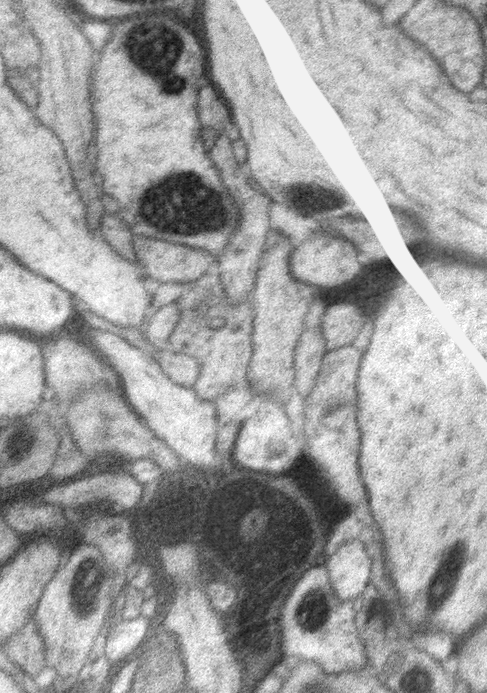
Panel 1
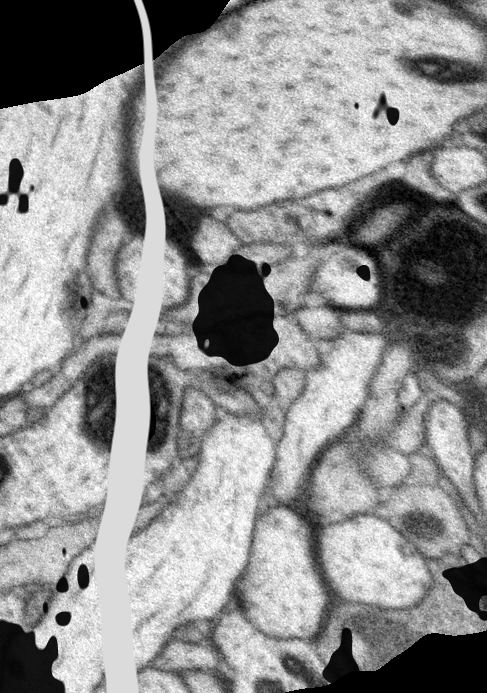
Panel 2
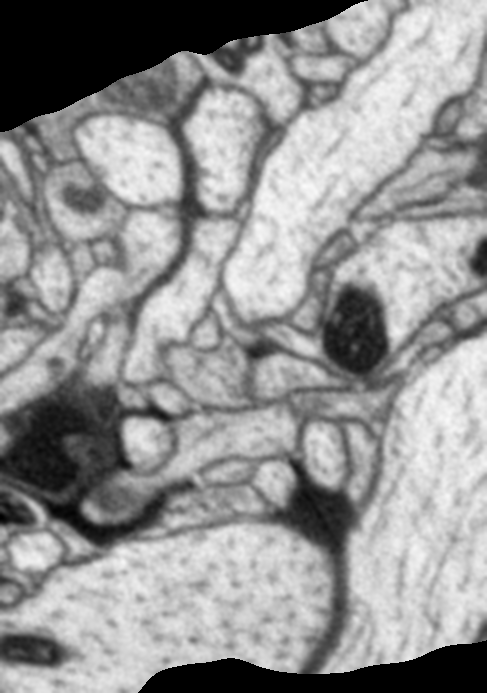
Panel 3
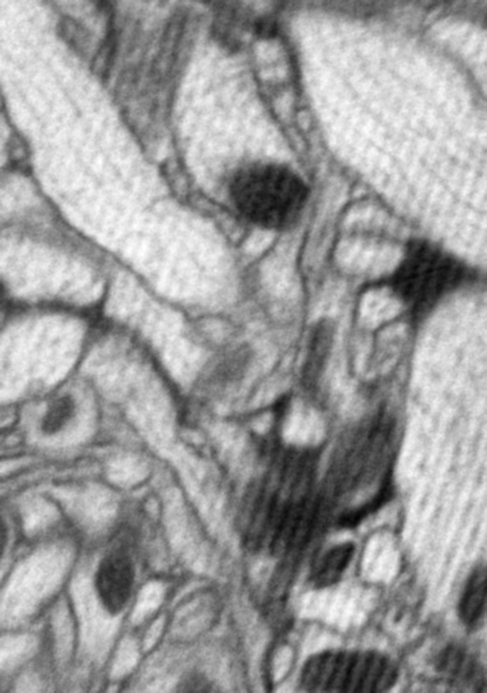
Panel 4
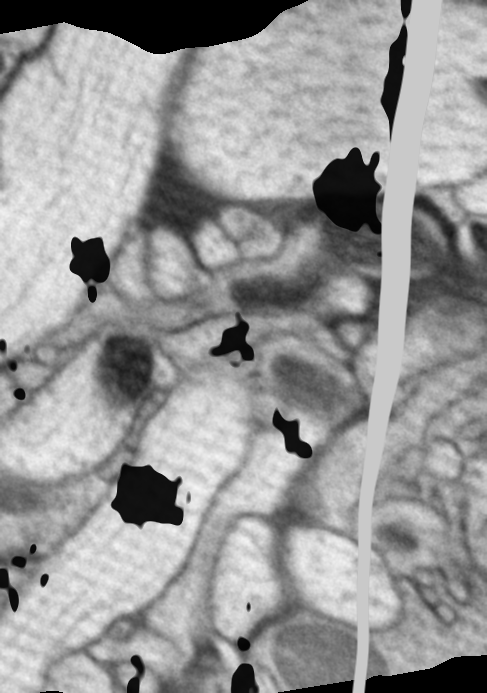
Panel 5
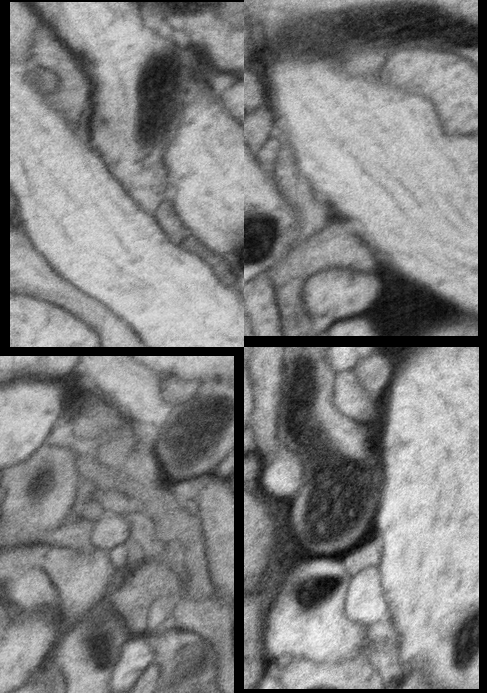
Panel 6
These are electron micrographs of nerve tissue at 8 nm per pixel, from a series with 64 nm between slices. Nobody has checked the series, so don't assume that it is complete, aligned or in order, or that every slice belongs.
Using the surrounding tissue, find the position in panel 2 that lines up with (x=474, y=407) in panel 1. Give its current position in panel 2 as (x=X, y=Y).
(x=265, y=92)

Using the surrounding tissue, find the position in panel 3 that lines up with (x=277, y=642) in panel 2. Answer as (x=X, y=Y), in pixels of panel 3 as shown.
(x=241, y=82)

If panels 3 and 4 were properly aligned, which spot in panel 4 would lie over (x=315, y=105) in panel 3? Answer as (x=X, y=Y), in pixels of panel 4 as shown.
(x=31, y=162)

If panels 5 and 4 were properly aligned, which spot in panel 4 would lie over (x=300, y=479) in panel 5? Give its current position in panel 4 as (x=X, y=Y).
(x=132, y=344)

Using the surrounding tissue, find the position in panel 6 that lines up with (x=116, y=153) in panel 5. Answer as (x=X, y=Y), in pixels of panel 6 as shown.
(x=459, y=255)

